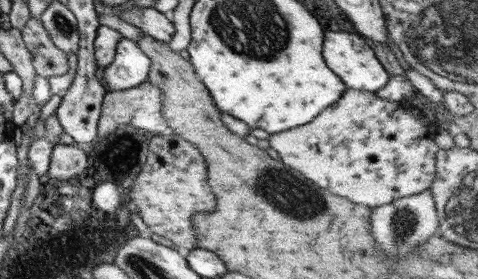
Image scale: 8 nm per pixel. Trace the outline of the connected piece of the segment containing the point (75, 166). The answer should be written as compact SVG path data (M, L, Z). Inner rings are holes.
M82 144L54 145L49 164L49 176L59 180L69 180L81 174L89 166L86 148Z

